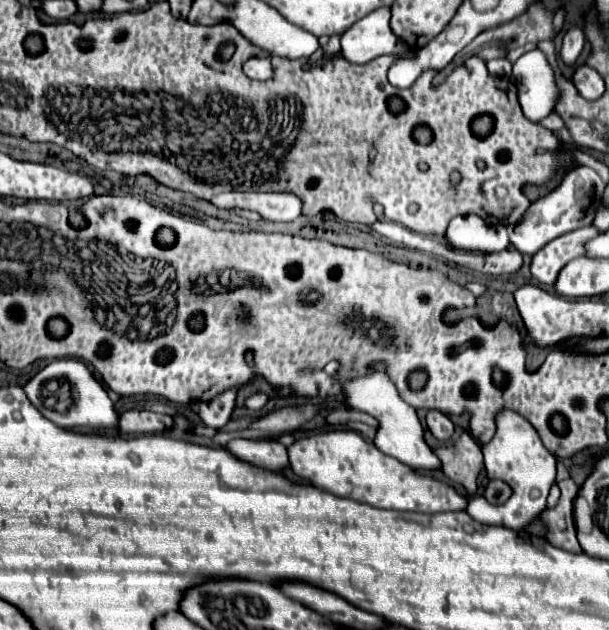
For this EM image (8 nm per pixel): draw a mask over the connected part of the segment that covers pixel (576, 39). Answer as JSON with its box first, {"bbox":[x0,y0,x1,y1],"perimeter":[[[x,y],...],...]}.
{"bbox":[561,27,585,67],"perimeter":[[[579,27],[569,29],[569,33],[565,33],[565,37],[563,37],[563,49],[561,49],[563,63],[569,65],[569,67],[573,67],[575,61],[577,61],[577,57],[583,51],[583,45],[585,45],[583,29],[579,29]]]}

